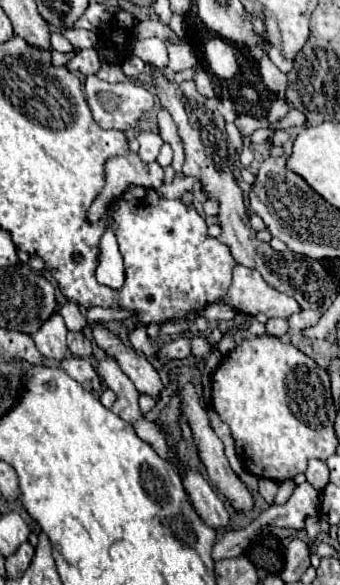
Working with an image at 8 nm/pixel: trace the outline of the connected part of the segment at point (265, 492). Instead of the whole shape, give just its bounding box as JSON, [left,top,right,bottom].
[259,479,277,503]

